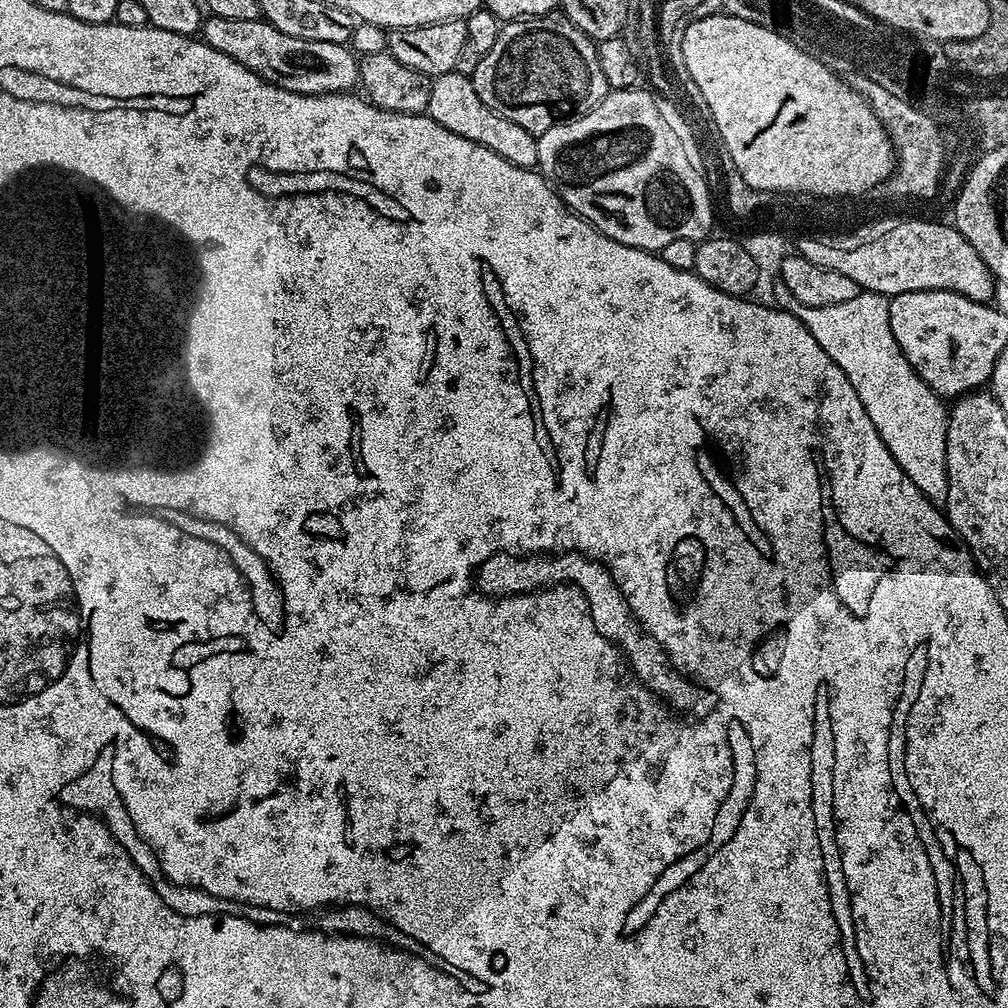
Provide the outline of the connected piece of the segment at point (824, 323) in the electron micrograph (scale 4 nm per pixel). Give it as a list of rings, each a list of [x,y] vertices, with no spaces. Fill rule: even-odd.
[[[776,282],[772,288],[775,307],[794,314],[814,334],[814,342],[830,354],[830,358],[850,378],[850,386],[854,386],[854,394],[866,406],[866,414],[870,414],[870,422],[874,422],[874,430],[886,442],[886,450],[894,454],[894,462],[902,466],[906,478],[926,494],[931,504],[944,506],[948,503],[948,471],[946,470],[946,430],[948,429],[948,413],[945,401],[936,395],[936,391],[922,379],[906,362],[906,354],[894,342],[894,330],[890,330],[889,297],[880,296],[876,292],[860,291],[856,298],[837,305],[814,306],[803,305],[781,282]]]

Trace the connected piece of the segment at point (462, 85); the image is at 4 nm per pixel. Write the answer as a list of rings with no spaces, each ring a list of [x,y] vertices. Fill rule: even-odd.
[[[460,70],[447,72],[432,80],[430,102],[426,113],[429,118],[438,122],[438,126],[446,126],[446,130],[450,130],[450,134],[462,134],[462,138],[470,138],[470,142],[478,142],[478,146],[490,150],[492,155],[506,158],[506,162],[513,164],[518,170],[535,169],[538,165],[537,137],[532,136],[526,130],[522,130],[522,126],[514,126],[514,122],[502,118],[502,114],[490,110],[490,106],[486,106],[486,102],[482,102],[482,98],[478,98],[478,90],[474,90],[471,75],[464,73],[463,76],[462,72]]]

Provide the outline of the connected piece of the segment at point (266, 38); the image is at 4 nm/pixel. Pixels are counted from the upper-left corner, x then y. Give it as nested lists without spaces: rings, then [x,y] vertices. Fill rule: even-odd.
[[[209,15],[202,24],[202,39],[214,50],[234,58],[266,82],[282,90],[303,96],[321,96],[331,92],[347,92],[357,87],[360,66],[351,47],[334,42],[318,42],[306,38],[290,38],[263,18],[239,20]]]

